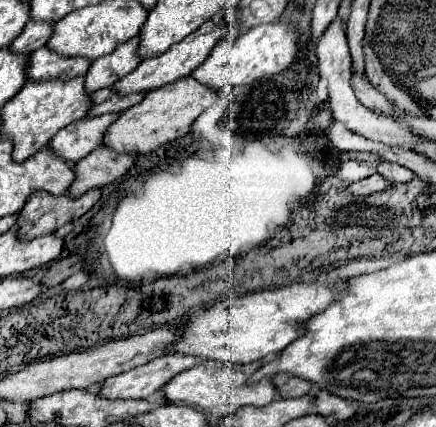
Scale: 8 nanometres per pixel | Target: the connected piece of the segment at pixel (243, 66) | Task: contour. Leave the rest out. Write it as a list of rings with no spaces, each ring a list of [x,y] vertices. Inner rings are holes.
[[[286,21],[252,27],[244,35],[240,35],[236,41],[230,41],[228,37],[224,37],[220,43],[216,43],[216,47],[206,57],[206,61],[194,69],[192,77],[196,81],[220,91],[228,85],[250,85],[260,77],[278,75],[296,61],[298,37],[300,37],[300,33],[296,31],[296,27]]]

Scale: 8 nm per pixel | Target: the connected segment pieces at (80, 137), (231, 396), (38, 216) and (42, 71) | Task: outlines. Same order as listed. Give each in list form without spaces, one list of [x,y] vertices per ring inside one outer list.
[[[106,113],[98,117],[88,117],[82,121],[76,121],[68,127],[64,127],[52,141],[50,149],[54,149],[56,155],[68,159],[68,161],[80,161],[90,151],[94,151],[98,145],[102,145],[102,137],[106,133],[106,127],[116,121],[118,113]]]
[[[202,361],[200,365],[186,369],[184,373],[178,373],[176,377],[172,377],[172,381],[168,381],[162,389],[164,397],[172,403],[186,403],[186,405],[194,405],[198,409],[210,409],[216,405],[230,405],[230,407],[242,407],[242,405],[268,405],[274,399],[278,399],[276,395],[276,387],[272,385],[272,381],[268,377],[260,379],[254,385],[246,385],[246,379],[250,377],[250,373],[254,373],[264,361],[254,361],[248,365],[224,365],[220,361]]]
[[[92,189],[80,197],[32,193],[24,209],[18,213],[16,229],[20,233],[20,239],[36,239],[40,235],[54,233],[68,221],[80,219],[98,203],[100,195],[100,189]]]
[[[40,47],[32,53],[28,65],[28,81],[54,81],[86,75],[90,69],[90,61],[82,57],[60,57],[60,53],[52,53],[48,47]]]

